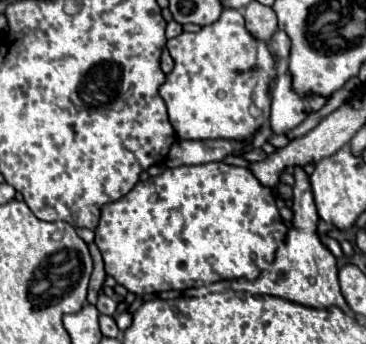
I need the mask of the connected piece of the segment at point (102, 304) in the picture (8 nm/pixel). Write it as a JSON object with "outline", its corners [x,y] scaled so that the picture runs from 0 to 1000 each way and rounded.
{"outline":[[[270,855],[270,872],[265,872],[265,901],[276,907],[276,913],[287,913],[287,919],[314,919],[314,907],[320,907],[320,878],[309,872],[309,866],[298,866],[298,860],[287,860],[287,855]]]}

